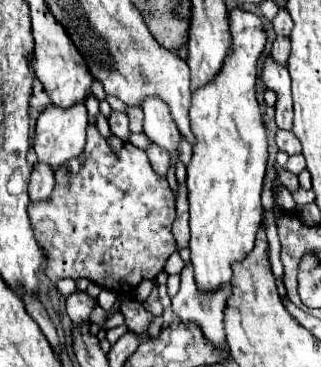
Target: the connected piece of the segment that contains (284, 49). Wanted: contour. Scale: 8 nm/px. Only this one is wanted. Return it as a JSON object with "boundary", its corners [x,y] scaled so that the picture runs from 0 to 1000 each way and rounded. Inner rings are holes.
{"boundary":[[[860,101],[854,117],[847,117],[847,155],[854,155],[866,172],[891,177],[897,150],[903,150],[903,106],[897,106],[897,101]]]}

